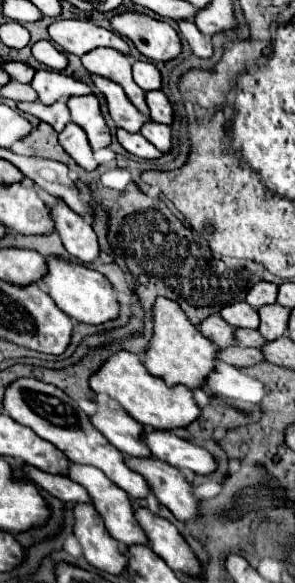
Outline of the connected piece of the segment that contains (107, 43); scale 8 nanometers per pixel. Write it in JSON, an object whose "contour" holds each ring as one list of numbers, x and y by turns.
{"contour":[[61,19,61,21,53,21,47,31,55,45,79,57,95,47,113,47,121,53,129,53,129,47,121,35,103,27,97,27,89,21]]}

